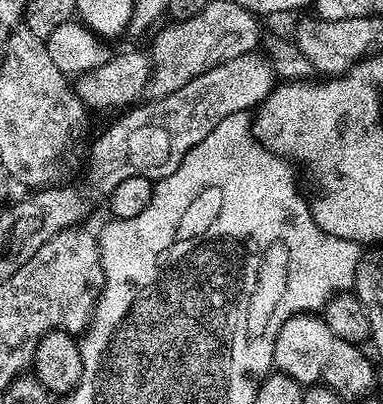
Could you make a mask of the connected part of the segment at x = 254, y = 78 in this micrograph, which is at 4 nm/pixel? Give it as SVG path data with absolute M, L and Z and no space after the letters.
M250 53L243 57L235 57L226 63L211 68L207 73L195 77L183 89L164 97L154 98L152 101L144 102L142 105L134 106L128 110L118 123L113 124L101 137L93 143L93 165L89 169L89 183L93 191L101 197L107 197L122 181L128 181L131 177L147 177L151 180L171 177L175 169L223 121L223 117L231 117L240 111L249 113L261 106L261 102L269 96L275 86L273 67L261 53Z

